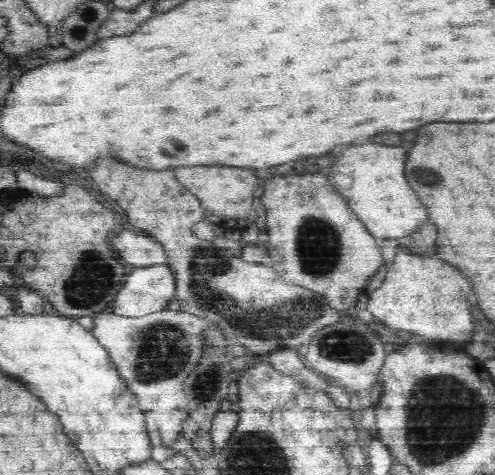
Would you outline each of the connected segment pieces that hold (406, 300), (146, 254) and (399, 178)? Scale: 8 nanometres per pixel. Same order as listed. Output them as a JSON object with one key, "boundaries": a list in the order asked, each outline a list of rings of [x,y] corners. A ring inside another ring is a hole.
{"boundaries":[[[[398,249],[394,262],[387,268],[386,278],[381,286],[369,293],[367,309],[373,314],[375,320],[394,330],[406,330],[414,336],[428,339],[434,342],[450,342],[461,347],[471,343],[470,338],[474,334],[474,318],[470,312],[470,284],[462,272],[458,272],[454,266],[438,260],[438,258],[418,258],[410,256],[402,249]]],[[[124,230],[118,238],[114,238],[114,248],[120,250],[130,268],[164,264],[168,259],[163,243],[140,231]]],[[[366,142],[348,146],[328,168],[327,179],[346,198],[358,220],[375,239],[397,239],[418,230],[428,220],[426,206],[404,178],[404,150]]]]}

